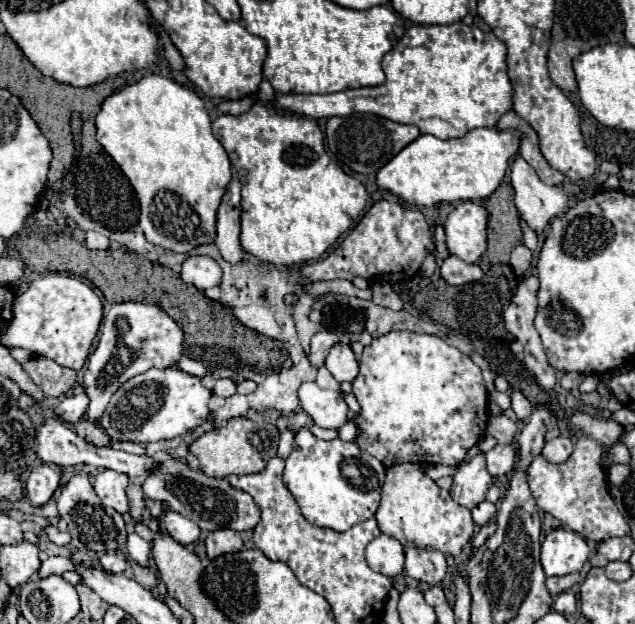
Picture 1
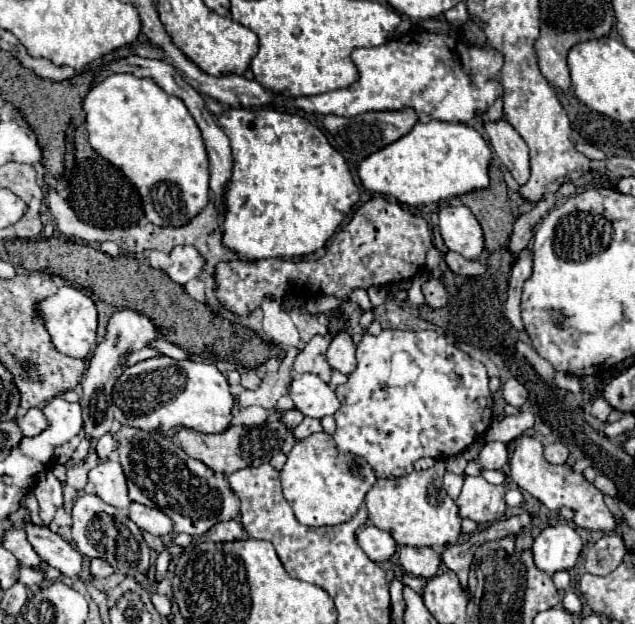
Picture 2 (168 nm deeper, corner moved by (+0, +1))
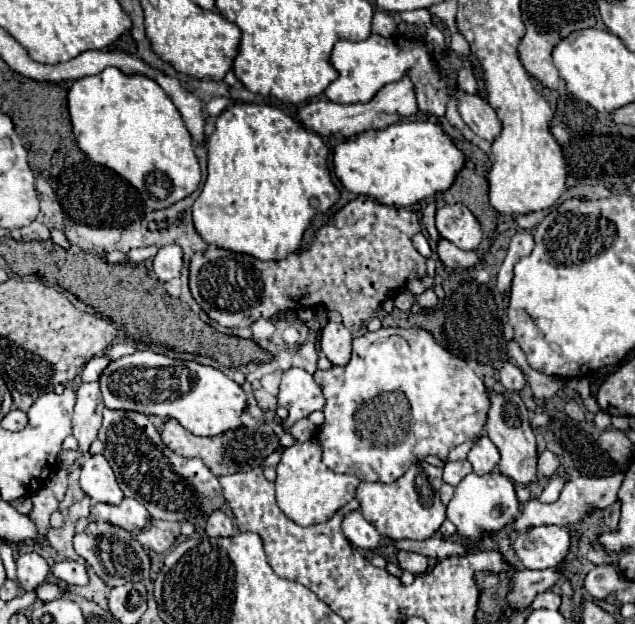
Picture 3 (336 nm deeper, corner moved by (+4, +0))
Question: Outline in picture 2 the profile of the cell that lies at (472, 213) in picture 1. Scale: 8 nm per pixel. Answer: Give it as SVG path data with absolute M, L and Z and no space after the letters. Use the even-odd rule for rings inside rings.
M449 205L439 211L439 227L445 245L465 259L477 259L483 253L483 231L479 221L465 205Z

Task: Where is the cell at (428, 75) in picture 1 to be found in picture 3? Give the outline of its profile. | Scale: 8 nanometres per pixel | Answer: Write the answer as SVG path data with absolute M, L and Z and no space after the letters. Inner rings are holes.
M371 34L363 42L339 40L333 48L331 64L339 70L339 78L327 86L325 94L335 104L365 104L375 96L375 92L379 92L379 88L383 88L383 84L397 82L403 76L411 76L411 82L415 84L415 98L417 98L419 112L443 116L447 102L455 92L435 72L427 46L419 40L409 40L403 36L383 38L379 34Z

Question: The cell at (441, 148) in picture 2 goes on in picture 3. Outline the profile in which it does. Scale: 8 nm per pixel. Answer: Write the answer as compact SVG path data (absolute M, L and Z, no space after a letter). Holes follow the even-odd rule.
M399 122L381 132L369 130L355 136L353 140L339 144L333 152L335 174L349 192L375 198L389 206L411 206L419 200L445 192L455 182L455 176L459 174L459 168L463 168L465 162L467 154L461 148L457 148L451 136L435 122Z

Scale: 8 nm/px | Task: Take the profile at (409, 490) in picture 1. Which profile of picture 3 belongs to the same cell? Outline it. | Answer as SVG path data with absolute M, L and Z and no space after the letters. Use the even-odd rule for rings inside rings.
M417 462L391 484L361 482L355 498L361 504L361 514L377 528L381 536L391 540L427 540L435 536L435 532L445 522L445 504L439 498L441 484L441 468Z

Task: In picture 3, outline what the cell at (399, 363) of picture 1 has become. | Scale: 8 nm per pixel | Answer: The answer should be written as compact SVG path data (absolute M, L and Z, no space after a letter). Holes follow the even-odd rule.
M381 328L367 332L353 340L353 356L347 366L333 366L325 372L317 370L313 378L327 398L323 408L325 424L319 428L319 436L315 436L323 448L323 464L333 472L353 474L367 482L393 482L429 454L445 460L455 446L483 432L491 406L483 378L465 360L437 344L433 334L423 328Z

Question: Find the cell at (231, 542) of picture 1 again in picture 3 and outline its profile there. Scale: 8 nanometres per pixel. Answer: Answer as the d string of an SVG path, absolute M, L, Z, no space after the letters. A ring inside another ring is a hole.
M217 510L217 512L213 512L213 514L207 518L205 532L207 532L209 536L215 536L215 538L217 538L217 536L233 536L233 534L237 532L237 528L235 528L233 520L231 520L225 512Z

